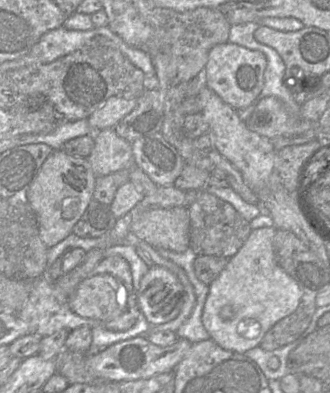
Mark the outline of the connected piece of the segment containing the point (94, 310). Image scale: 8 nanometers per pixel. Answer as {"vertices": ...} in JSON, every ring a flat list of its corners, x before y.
{"vertices":[[109,274,87,277,68,300,69,307,81,317,106,321,120,313,116,299,116,278]]}

